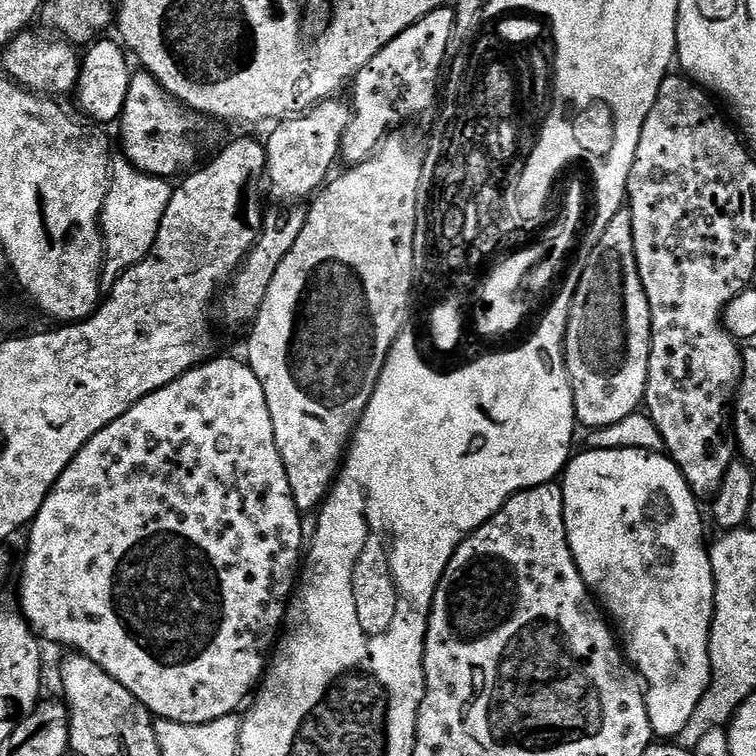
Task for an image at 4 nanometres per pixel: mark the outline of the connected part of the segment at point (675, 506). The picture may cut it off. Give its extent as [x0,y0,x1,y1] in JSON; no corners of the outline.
[562,448,716,740]

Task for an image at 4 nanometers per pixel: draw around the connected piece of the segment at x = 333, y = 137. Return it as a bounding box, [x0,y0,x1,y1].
[266,98,351,202]

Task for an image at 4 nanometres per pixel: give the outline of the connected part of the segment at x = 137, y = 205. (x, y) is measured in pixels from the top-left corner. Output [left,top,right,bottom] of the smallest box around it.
[100,160,173,290]

